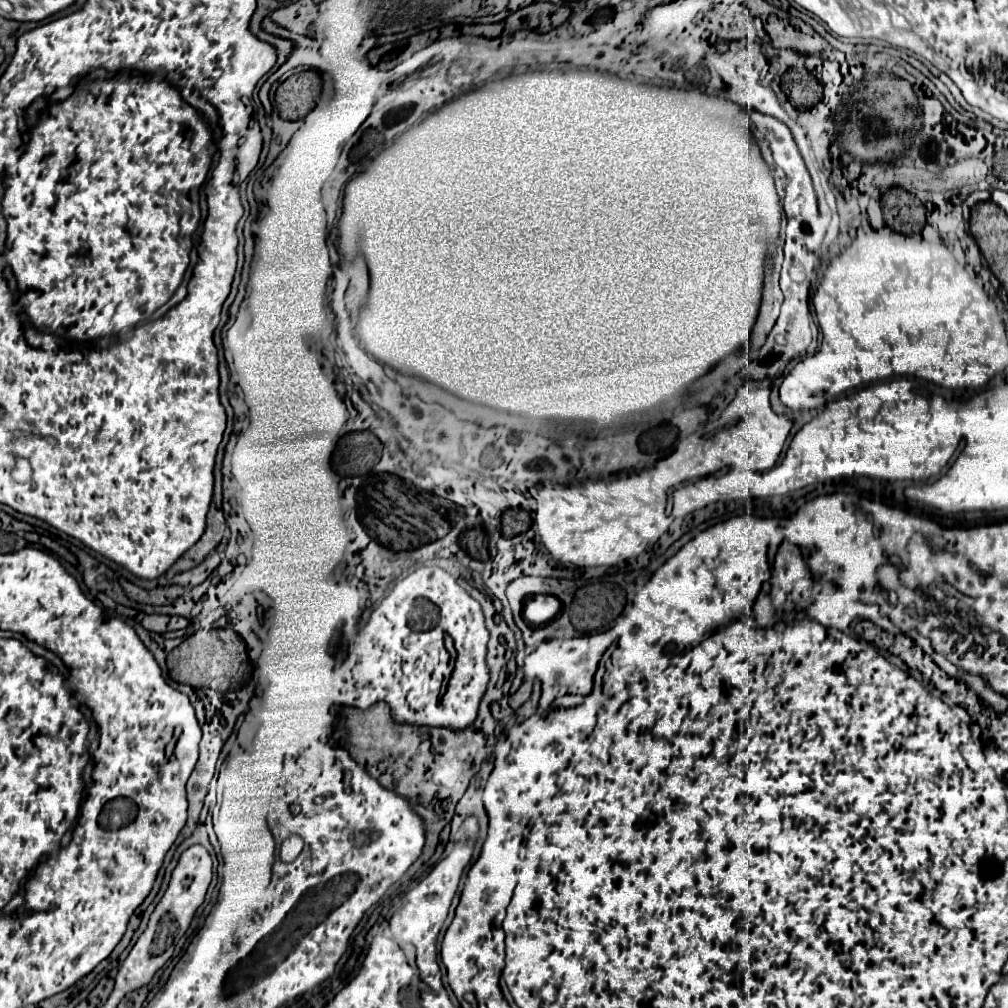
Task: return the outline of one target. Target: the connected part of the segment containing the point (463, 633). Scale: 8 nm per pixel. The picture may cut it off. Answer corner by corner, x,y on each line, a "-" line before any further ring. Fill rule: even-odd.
420,566
406,578
402,578
382,604
372,612
370,622
358,632
344,662
346,694
344,704
356,708
370,708
374,702
388,702
394,710
396,722
424,724
424,726
448,726
452,730
466,728
478,714
478,704
488,686
486,644
490,632
484,624
482,606
452,578
450,572
438,566
-
446,634
454,646
456,656
446,654

